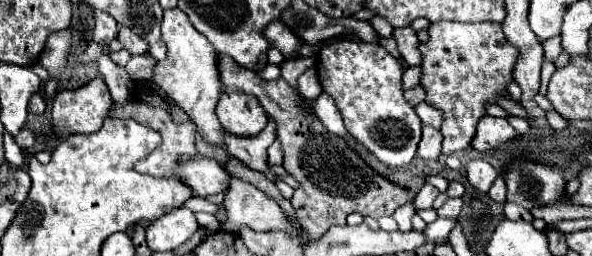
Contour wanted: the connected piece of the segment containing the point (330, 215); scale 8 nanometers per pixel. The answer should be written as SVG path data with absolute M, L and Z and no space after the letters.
M227 55L219 57L219 71L225 89L251 93L259 99L267 115L275 119L277 139L283 149L283 167L299 183L291 197L291 205L299 223L307 229L309 239L321 239L329 227L345 225L349 213L357 211L365 217L379 219L383 215L393 215L397 207L415 199L415 193L385 179L383 175L377 175L375 169L371 169L343 137L335 133L329 135L317 115L307 115L307 107L299 107L299 103L295 103L295 89L283 79L263 81L255 71L239 67L239 63L231 61Z

